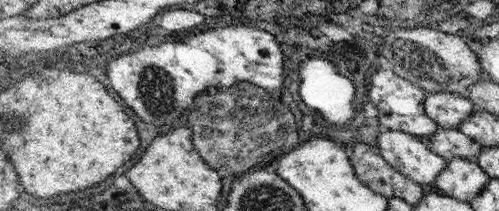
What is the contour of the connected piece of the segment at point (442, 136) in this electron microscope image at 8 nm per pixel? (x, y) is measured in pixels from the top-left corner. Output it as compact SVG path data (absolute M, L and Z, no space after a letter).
M458 128L439 129L428 138L429 149L441 155L445 161L455 156L462 156L475 160L481 153L481 144L476 143L472 137L462 134Z

